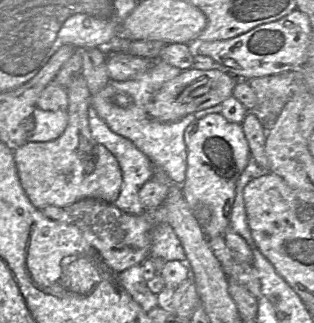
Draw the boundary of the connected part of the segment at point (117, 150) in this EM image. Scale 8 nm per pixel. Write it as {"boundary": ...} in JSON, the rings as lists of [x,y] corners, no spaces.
{"boundary":[[[93,107],[89,110],[89,129],[93,139],[115,156],[121,169],[122,185],[119,195],[113,204],[126,213],[141,214],[144,208],[140,202],[138,193],[143,184],[154,176],[155,166],[152,161],[131,140],[113,132]]]}

